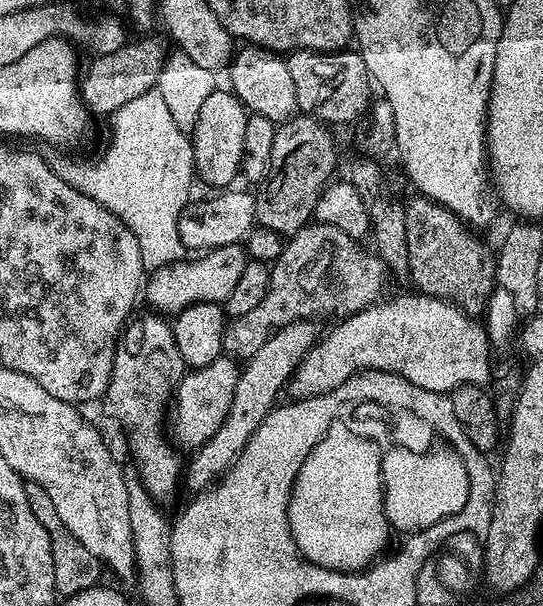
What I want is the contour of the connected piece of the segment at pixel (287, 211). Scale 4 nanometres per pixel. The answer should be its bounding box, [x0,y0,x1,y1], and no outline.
[254,115,339,235]

